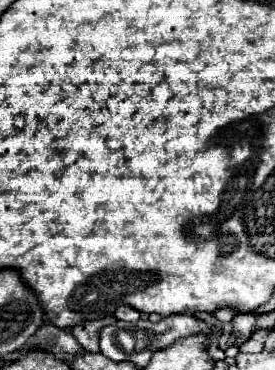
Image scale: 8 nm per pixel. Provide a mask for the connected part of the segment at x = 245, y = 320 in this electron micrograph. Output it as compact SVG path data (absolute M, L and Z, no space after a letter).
M246 313L246 315L238 315L238 317L232 319L236 339L248 339L248 337L254 333L256 317L258 317L258 315L254 315L254 313Z

